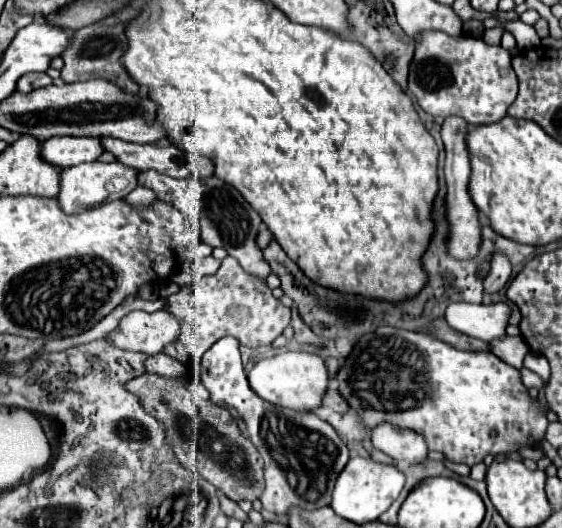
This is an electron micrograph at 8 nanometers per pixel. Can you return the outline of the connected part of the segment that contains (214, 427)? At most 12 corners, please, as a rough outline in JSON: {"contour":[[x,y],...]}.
{"contour":[[184,376],[126,384],[176,456],[230,500],[264,492],[262,456],[222,406],[196,406]]}

